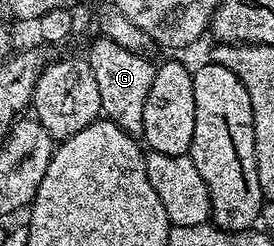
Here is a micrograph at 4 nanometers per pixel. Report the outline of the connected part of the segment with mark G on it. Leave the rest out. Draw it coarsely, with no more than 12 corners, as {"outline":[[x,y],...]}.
{"outline":[[95,37],[88,61],[105,121],[137,139],[155,63]]}

